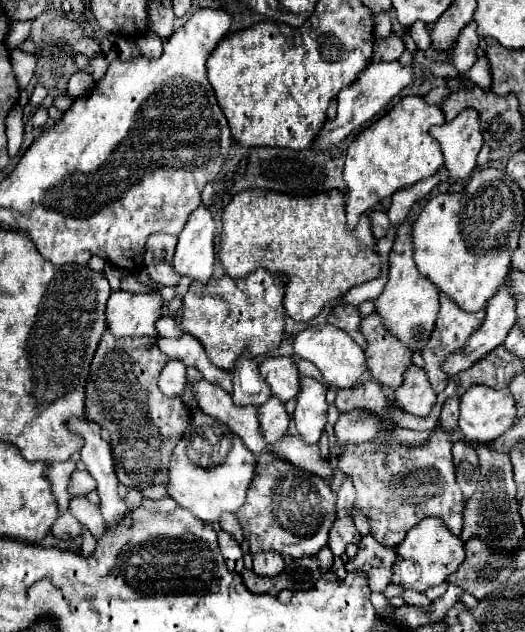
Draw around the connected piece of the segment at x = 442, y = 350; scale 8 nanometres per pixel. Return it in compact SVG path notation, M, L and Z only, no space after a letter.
M440 293L440 311L438 311L438 319L436 319L436 325L434 325L434 331L422 351L424 355L424 361L426 361L426 373L428 373L428 379L434 387L436 393L442 393L446 389L446 383L448 383L448 377L446 373L442 371L442 363L444 359L450 355L450 353L456 353L460 349L464 349L464 345L468 343L470 335L476 331L476 327L482 325L484 321L484 315L486 311L476 311L476 313L468 313L460 307L456 307L456 303L446 295L446 293Z

